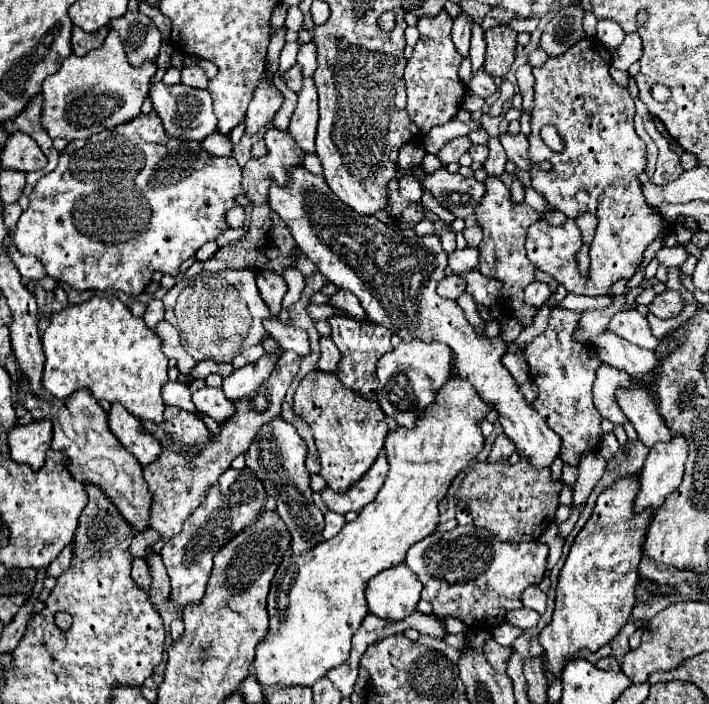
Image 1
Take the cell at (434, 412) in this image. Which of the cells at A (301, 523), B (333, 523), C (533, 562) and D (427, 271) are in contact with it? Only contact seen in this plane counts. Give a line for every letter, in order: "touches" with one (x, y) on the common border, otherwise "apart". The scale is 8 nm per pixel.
A: touches (307, 551)
B: touches (337, 533)
C: touches (415, 543)
D: touches (472, 387)

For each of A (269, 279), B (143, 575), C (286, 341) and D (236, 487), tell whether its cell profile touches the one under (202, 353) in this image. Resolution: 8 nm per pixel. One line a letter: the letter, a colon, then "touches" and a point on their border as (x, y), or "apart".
A: touches (260, 296)
B: apart
C: touches (263, 325)
D: apart

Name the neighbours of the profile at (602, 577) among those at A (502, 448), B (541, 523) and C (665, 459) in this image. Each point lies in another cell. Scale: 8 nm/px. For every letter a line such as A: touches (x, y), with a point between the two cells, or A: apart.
A: apart
B: apart
C: touches (636, 496)

